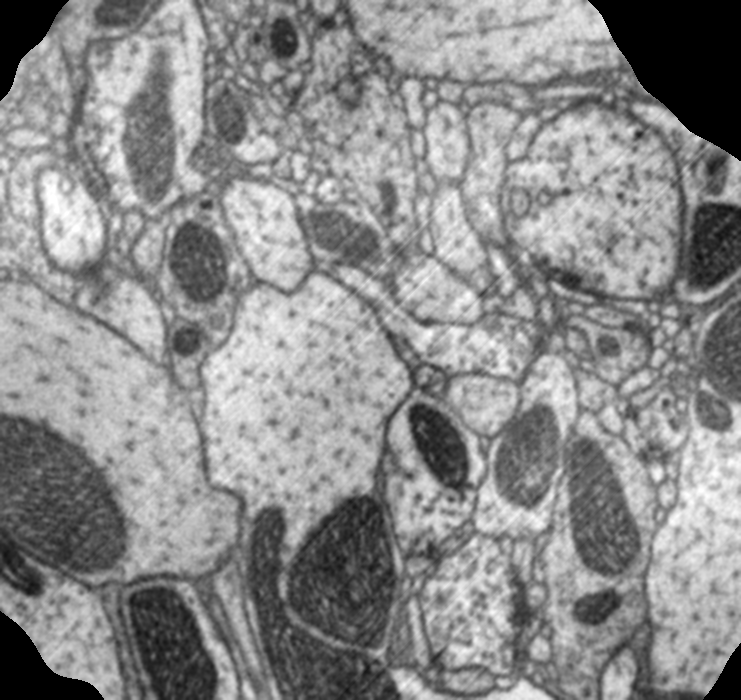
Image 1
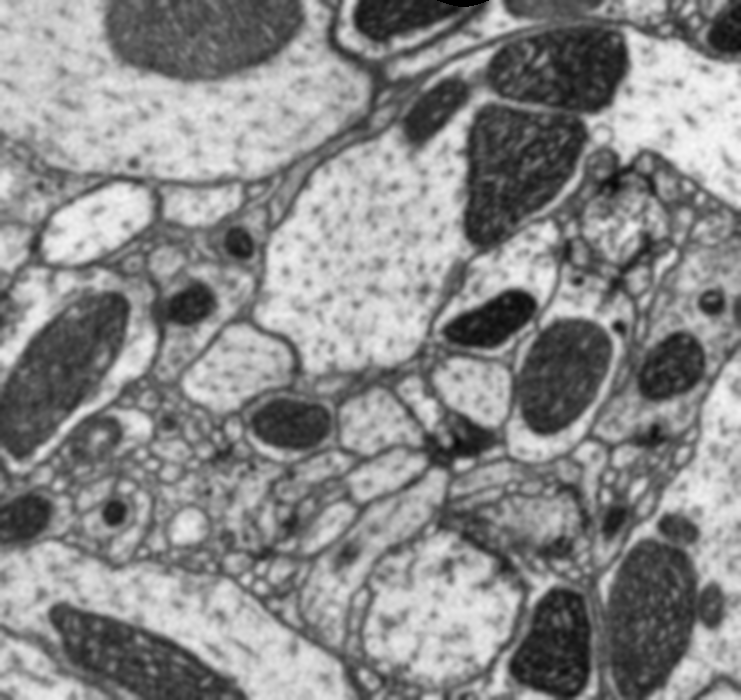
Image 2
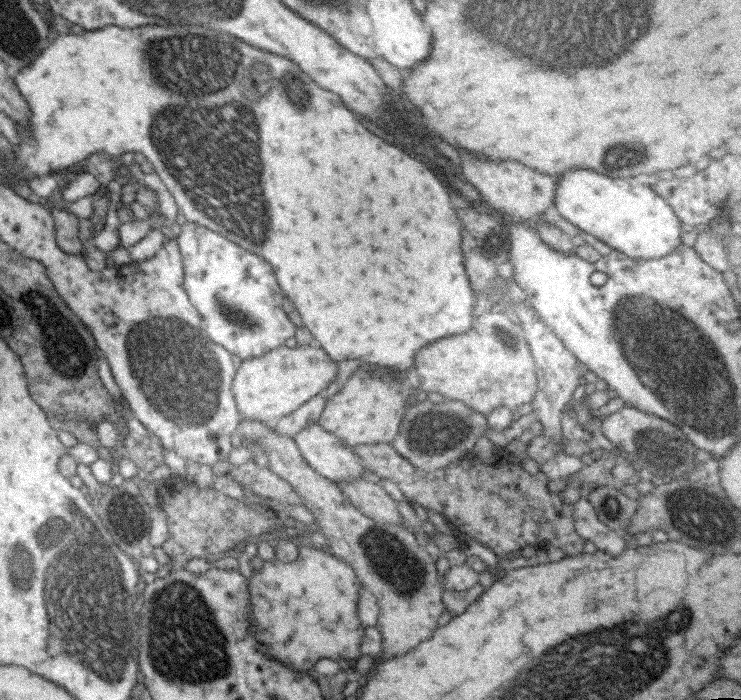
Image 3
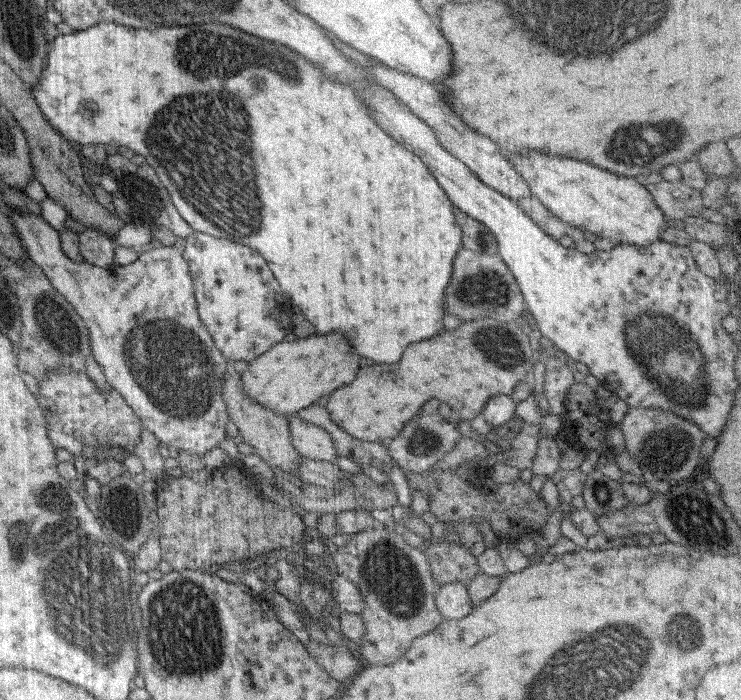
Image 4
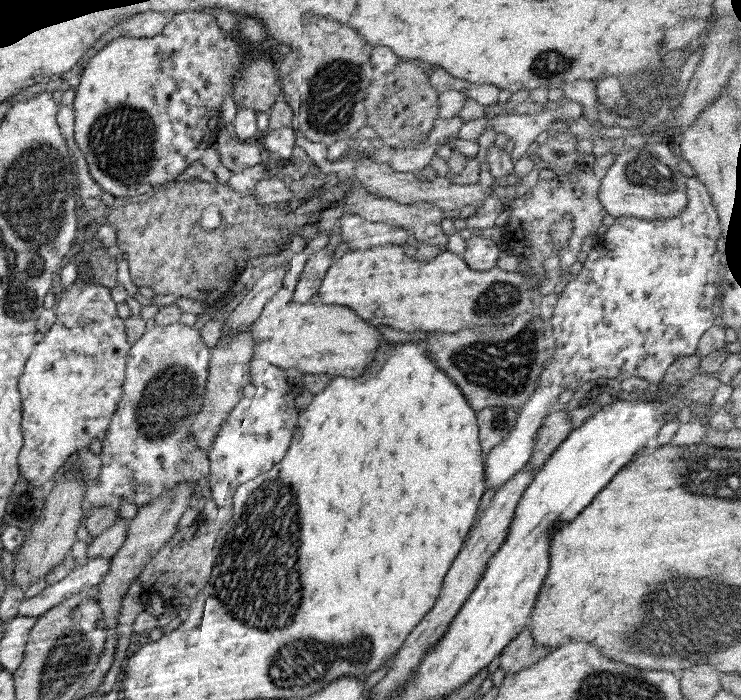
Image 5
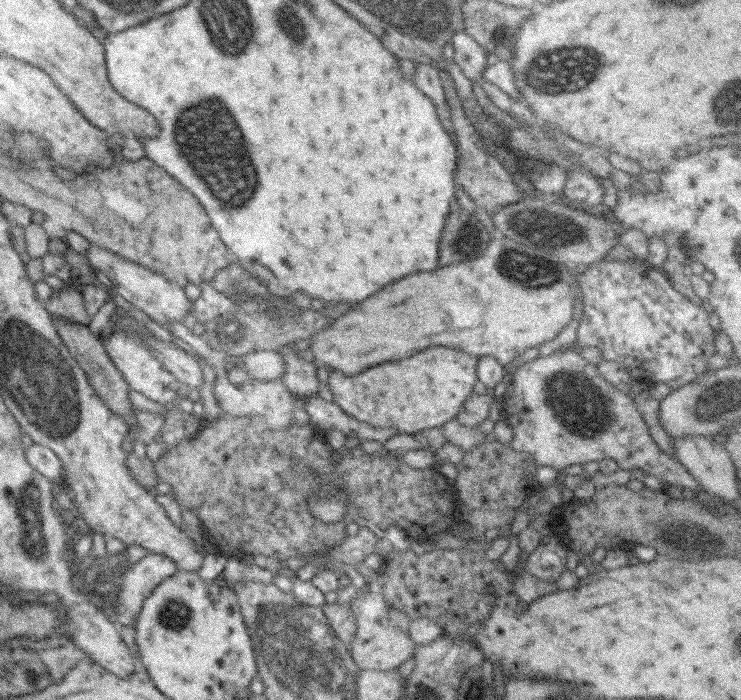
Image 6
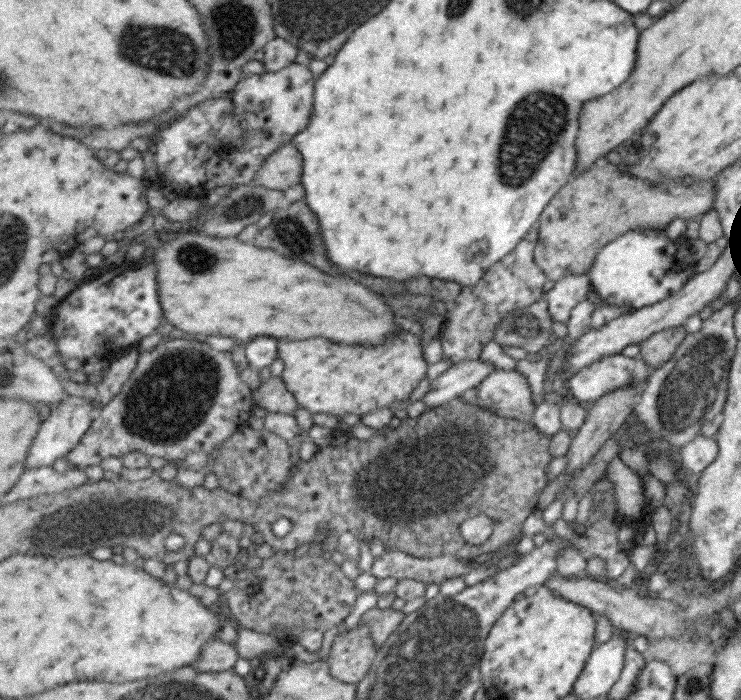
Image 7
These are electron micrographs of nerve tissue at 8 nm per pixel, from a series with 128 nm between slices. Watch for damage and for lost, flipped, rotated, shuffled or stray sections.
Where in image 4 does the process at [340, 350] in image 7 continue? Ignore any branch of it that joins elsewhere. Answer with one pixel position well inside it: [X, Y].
[481, 360]

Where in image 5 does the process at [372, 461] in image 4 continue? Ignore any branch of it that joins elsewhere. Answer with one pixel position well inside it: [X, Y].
[304, 286]

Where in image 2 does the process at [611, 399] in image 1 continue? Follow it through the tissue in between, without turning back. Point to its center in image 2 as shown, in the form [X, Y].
[500, 473]

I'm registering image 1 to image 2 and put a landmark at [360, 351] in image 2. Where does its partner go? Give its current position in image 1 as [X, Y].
[362, 342]

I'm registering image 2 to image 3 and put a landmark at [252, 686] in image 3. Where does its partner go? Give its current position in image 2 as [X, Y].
[488, 686]

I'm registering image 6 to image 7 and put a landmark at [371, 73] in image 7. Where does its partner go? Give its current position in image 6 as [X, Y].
[378, 81]

